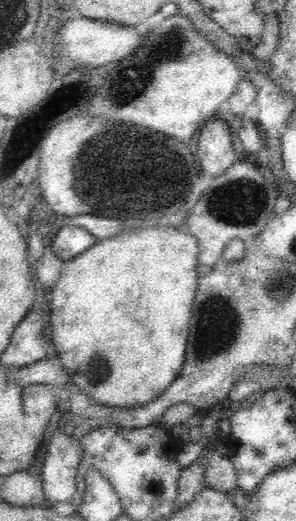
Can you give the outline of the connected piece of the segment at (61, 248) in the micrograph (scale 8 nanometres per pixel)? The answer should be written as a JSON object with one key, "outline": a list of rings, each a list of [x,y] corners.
{"outline":[[[63,223],[64,229],[58,229],[56,235],[48,237],[53,252],[63,260],[80,255],[88,247],[92,247],[97,239],[84,228],[70,227],[70,223]]]}

